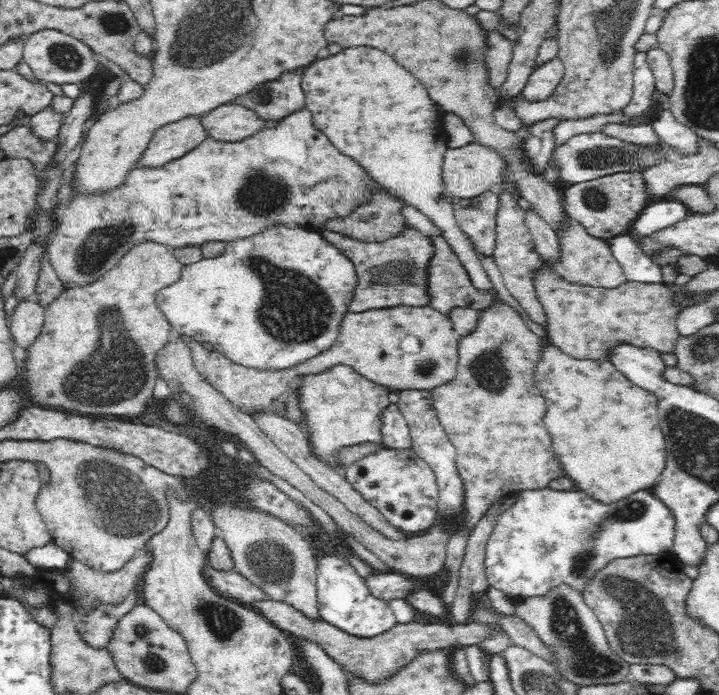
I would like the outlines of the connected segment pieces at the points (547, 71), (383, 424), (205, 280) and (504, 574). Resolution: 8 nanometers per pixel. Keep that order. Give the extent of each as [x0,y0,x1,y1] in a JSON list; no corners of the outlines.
[[521,57,564,101],[379,403,412,450],[158,225,360,373],[484,487,673,606]]

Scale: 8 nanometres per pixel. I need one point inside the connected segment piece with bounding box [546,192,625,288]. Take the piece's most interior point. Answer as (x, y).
(582, 260)

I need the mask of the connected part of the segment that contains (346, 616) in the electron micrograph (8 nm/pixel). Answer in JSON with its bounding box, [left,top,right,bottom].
[315,552,396,636]

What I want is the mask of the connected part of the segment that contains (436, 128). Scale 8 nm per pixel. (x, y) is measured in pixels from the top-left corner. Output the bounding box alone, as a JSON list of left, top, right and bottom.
[301,47,492,288]

